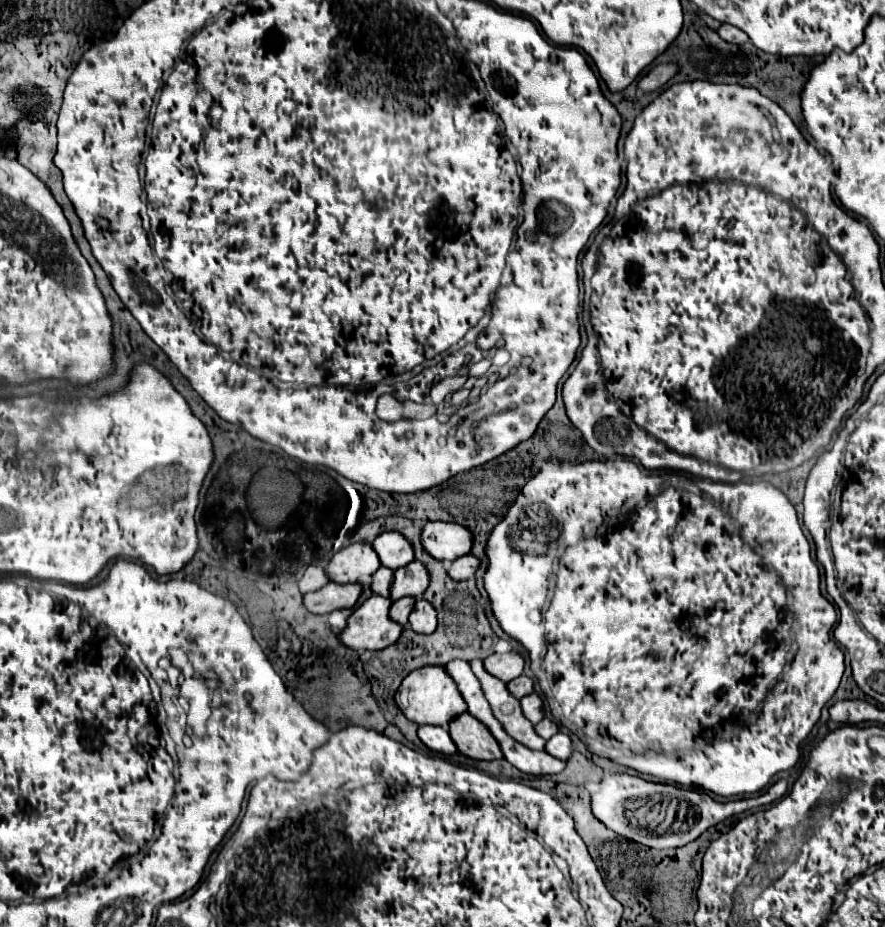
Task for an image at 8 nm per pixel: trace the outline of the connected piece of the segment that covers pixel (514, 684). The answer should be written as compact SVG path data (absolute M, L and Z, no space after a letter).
M521 675L521 677L515 677L513 681L509 681L507 683L507 689L509 689L509 693L513 695L513 697L525 697L525 695L529 695L529 693L533 693L533 681L529 679L529 677L525 677L525 675Z

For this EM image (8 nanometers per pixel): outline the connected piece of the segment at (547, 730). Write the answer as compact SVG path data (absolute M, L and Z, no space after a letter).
M541 719L541 721L535 725L535 733L547 741L549 737L553 737L553 735L557 733L557 725L555 725L551 719Z

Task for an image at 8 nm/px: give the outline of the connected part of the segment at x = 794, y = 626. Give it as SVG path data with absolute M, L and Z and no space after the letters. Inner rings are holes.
M625 457L573 464L567 461L551 461L523 485L517 499L513 501L513 505L507 507L507 513L503 515L501 523L491 529L485 543L485 555L489 565L483 575L483 585L489 595L493 617L511 639L519 641L527 649L529 661L535 661L535 665L541 663L545 679L539 679L539 685L553 719L573 733L577 732L577 735L583 731L586 737L584 743L598 756L631 767L643 775L651 775L657 781L703 789L719 797L757 793L767 787L767 783L777 773L791 769L799 761L801 741L807 739L807 735L819 721L821 709L835 695L845 671L843 651L831 639L831 627L837 621L835 607L821 593L819 567L811 557L811 547L798 519L795 501L791 501L783 489L785 479L777 477L785 471L759 471L755 469L754 472L753 469L751 477L750 473L742 475L742 480L736 483L689 479L689 483L693 481L701 489L699 493L691 493L683 487L673 487L677 479L645 473ZM549 575L553 575L553 585L557 585L557 589L553 589L553 597L549 597L549 609L545 609L543 623L541 609L547 607ZM793 641L797 643L797 649L793 653L793 659L787 661ZM551 643L555 645L555 659L551 661L551 665L547 665L545 661L541 661L543 647L547 655Z

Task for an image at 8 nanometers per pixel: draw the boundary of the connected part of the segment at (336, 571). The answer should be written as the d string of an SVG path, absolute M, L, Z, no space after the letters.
M353 543L333 555L331 563L325 567L325 573L329 581L345 585L373 575L379 567L379 557L369 543Z

